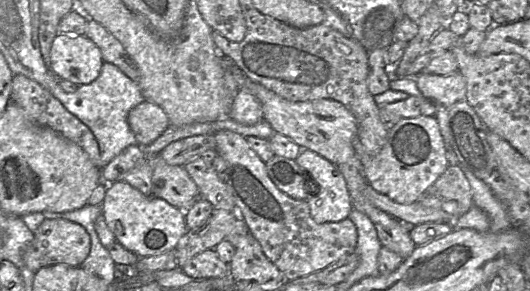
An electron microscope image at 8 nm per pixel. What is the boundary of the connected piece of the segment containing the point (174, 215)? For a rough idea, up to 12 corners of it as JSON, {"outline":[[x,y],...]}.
{"outline":[[124,180],[107,185],[102,216],[138,257],[172,249],[185,211]]}

